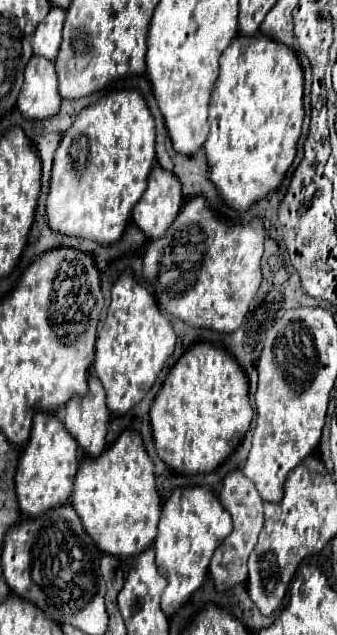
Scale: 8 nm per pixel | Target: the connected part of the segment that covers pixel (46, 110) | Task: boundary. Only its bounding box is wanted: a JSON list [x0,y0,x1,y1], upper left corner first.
[18,57,62,121]

